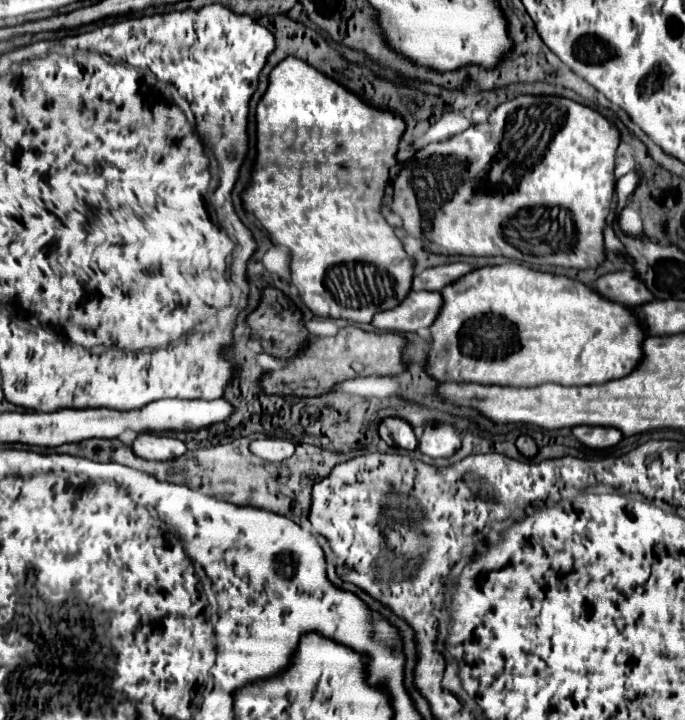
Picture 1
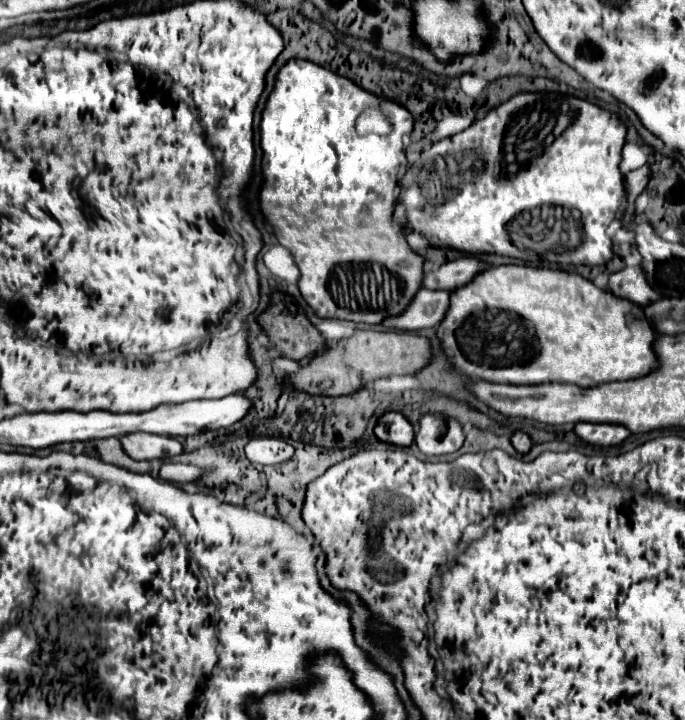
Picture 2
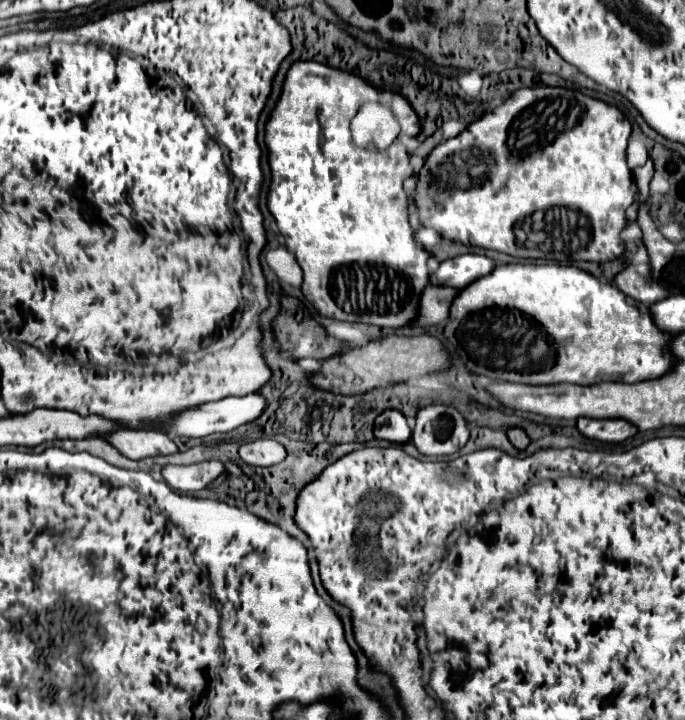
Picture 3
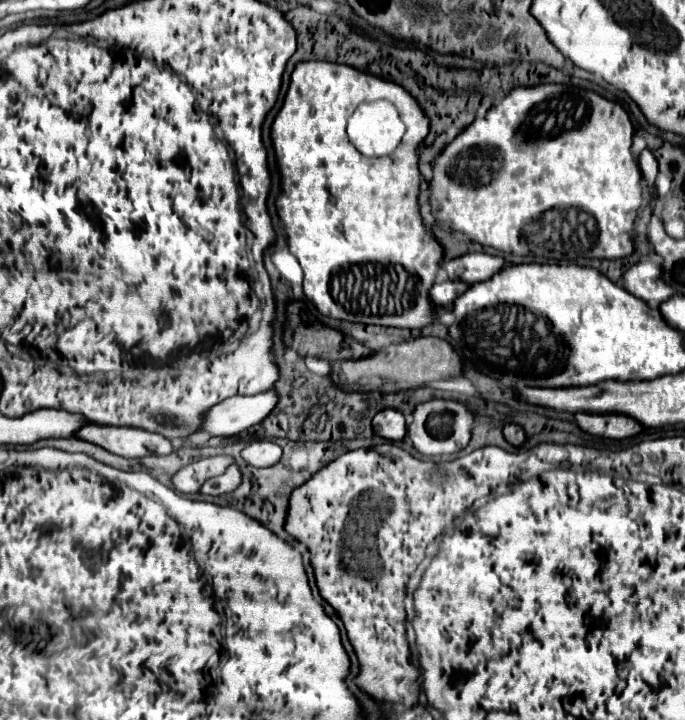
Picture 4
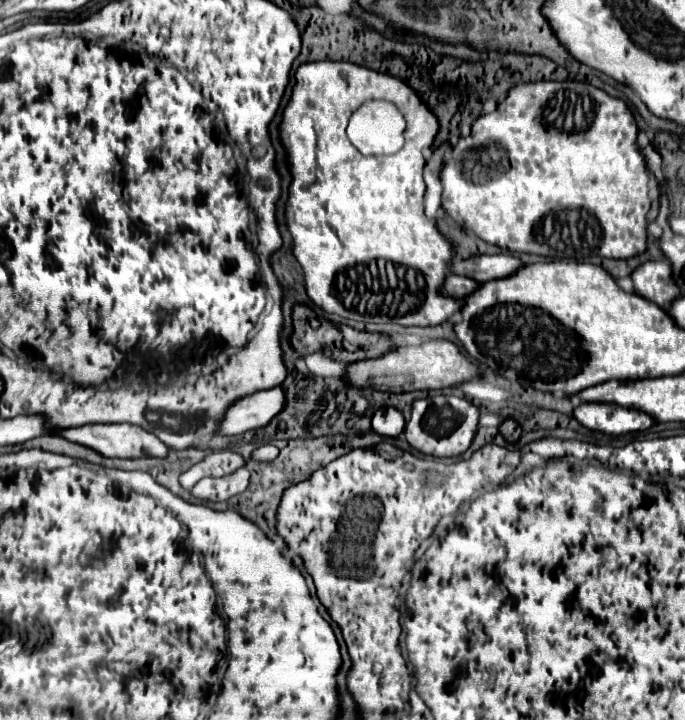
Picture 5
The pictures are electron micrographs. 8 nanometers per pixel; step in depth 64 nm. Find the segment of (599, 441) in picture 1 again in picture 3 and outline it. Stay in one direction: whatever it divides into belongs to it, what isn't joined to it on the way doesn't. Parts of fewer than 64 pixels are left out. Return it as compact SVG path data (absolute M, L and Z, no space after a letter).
M580 418L576 426L584 436L600 440L600 442L624 442L626 438L630 438L638 432L638 428L626 420Z

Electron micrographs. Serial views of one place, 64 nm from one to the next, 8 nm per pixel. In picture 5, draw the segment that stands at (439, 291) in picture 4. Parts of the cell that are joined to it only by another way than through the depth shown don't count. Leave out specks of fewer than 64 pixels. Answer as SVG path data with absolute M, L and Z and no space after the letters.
M448 274L446 282L444 282L444 292L448 296L456 296L456 298L464 298L470 296L480 284L476 280L470 280L466 276L458 276L458 274Z

